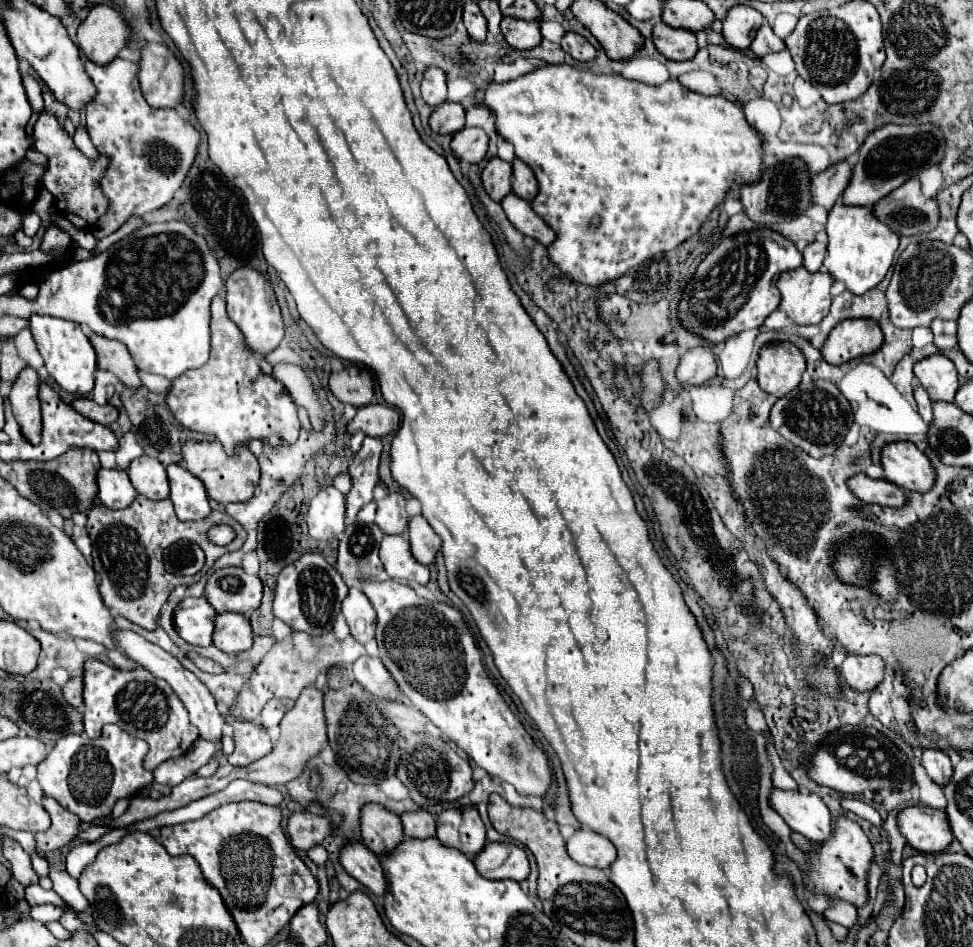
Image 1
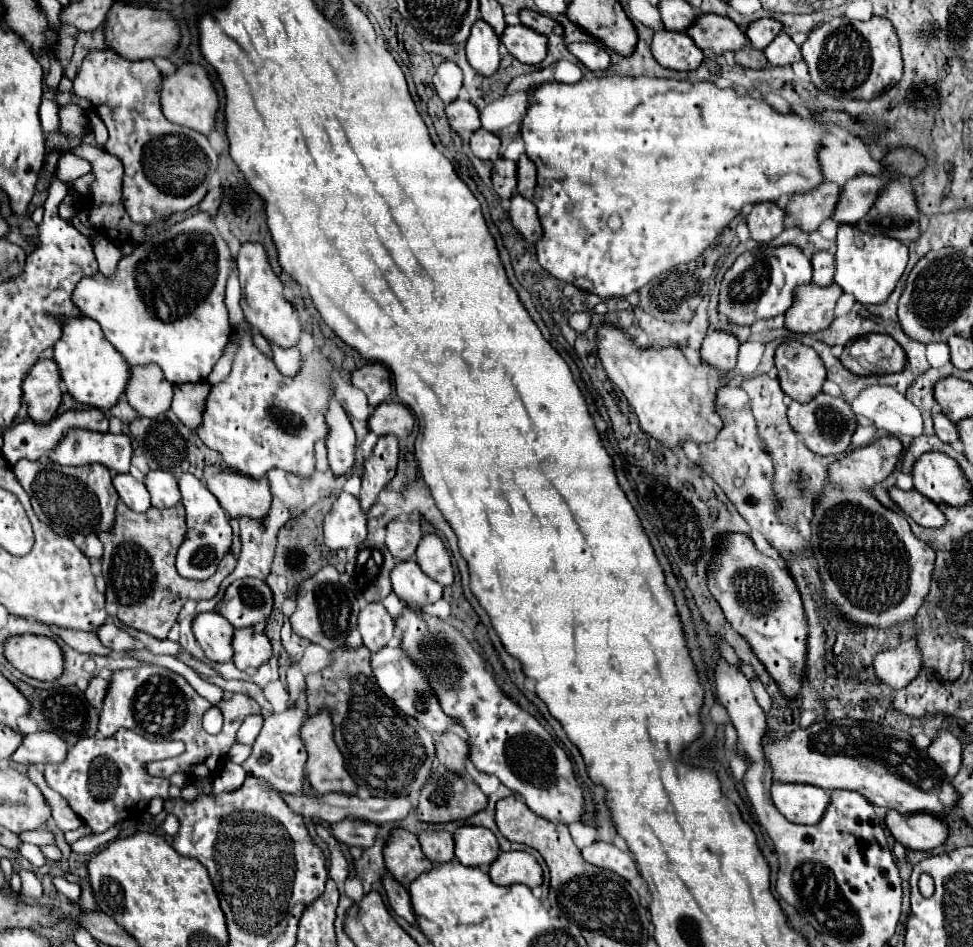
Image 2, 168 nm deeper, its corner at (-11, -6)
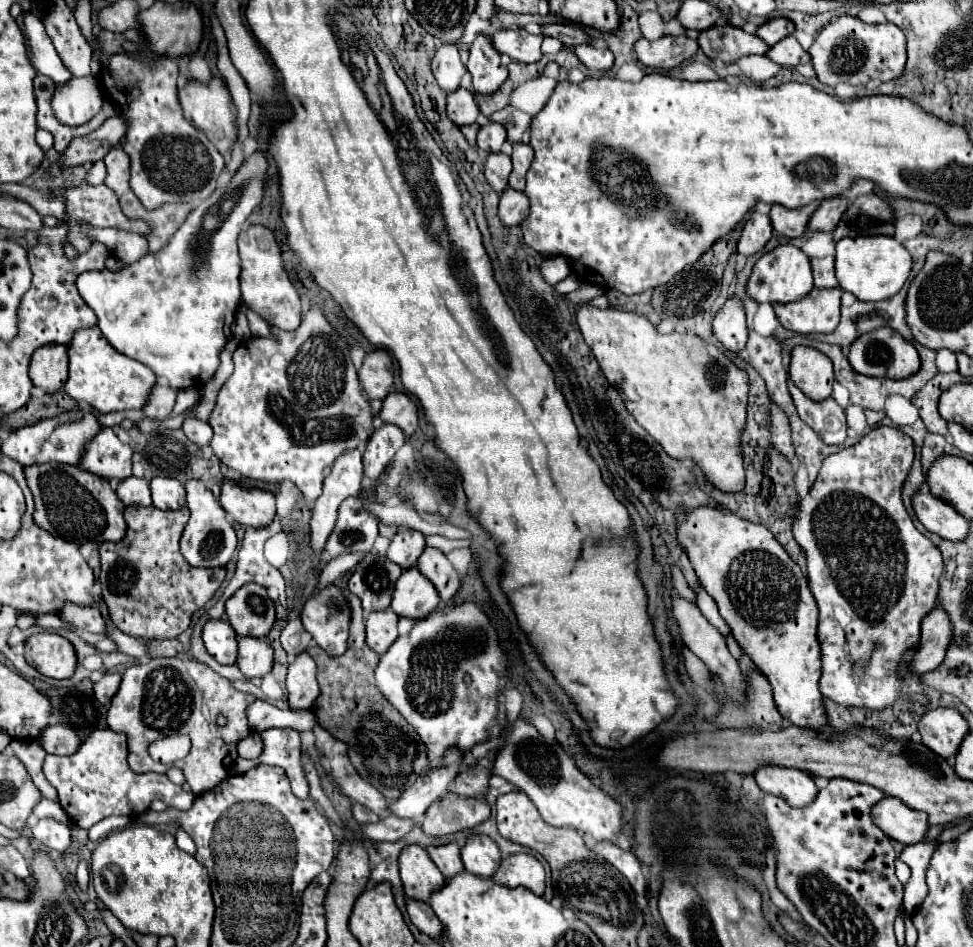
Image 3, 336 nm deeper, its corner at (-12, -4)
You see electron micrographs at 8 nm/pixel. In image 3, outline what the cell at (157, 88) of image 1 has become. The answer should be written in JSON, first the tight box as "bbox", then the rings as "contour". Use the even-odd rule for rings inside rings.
{"bbox":[178,77,234,153],"contour":[[[212,77],[208,83],[202,81],[188,81],[182,89],[178,89],[178,101],[184,111],[184,119],[190,121],[196,129],[204,131],[206,137],[216,145],[220,153],[230,151],[234,141],[234,125],[232,125],[232,111],[230,111],[230,93],[220,77]]]}

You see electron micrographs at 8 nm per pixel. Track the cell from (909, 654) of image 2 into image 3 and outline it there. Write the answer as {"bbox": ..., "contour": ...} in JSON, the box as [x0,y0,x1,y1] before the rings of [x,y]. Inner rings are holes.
{"bbox":[910,607,952,675],"contour":[[[934,607],[922,619],[920,643],[916,649],[916,657],[910,661],[910,671],[914,675],[924,675],[928,671],[934,671],[944,661],[950,637],[952,637],[952,629],[944,609]]]}

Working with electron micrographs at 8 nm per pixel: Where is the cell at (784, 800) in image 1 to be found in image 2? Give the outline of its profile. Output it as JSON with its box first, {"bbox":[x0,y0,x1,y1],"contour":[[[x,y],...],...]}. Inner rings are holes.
{"bbox":[771,783,829,825],"contour":[[[773,783],[771,797],[781,815],[801,825],[815,825],[829,805],[829,795],[821,787],[801,783]]]}

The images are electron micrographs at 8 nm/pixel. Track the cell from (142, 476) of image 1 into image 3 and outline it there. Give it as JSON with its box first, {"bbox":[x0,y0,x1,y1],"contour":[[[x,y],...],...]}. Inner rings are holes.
{"bbox":[150,477,186,509],"contour":[[[154,477],[150,481],[152,491],[152,503],[158,509],[180,509],[186,503],[184,487],[178,479],[172,477]]]}

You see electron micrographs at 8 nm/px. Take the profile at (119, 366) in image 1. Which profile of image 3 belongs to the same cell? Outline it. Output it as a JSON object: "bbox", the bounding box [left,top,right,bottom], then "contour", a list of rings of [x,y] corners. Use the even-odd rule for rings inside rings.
{"bbox":[142,381,176,419],"contour":[[[156,381],[156,385],[152,387],[152,391],[150,391],[150,395],[148,395],[148,401],[146,401],[146,405],[142,407],[142,411],[144,411],[148,417],[162,419],[162,417],[166,417],[166,415],[172,411],[174,401],[176,401],[176,391],[174,391],[172,387],[168,387],[166,383]]]}

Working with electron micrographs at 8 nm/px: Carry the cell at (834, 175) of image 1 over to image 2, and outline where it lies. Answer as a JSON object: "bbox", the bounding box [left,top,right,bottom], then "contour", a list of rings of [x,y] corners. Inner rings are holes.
{"bbox":[785,181,839,233],"contour":[[[825,181],[811,193],[791,197],[791,201],[785,207],[785,213],[787,217],[795,217],[795,225],[801,231],[811,233],[825,219],[829,219],[829,215],[833,215],[837,201],[839,201],[839,185]]]}

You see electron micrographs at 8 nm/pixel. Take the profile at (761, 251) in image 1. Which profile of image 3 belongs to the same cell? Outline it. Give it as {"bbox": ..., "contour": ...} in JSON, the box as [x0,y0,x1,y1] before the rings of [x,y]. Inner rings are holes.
{"bbox":[746,243,814,303],"contour":[[[788,243],[788,245],[778,245],[776,249],[762,255],[754,263],[752,275],[746,283],[746,295],[756,303],[792,303],[810,293],[812,287],[814,283],[812,283],[810,259],[798,247]]]}

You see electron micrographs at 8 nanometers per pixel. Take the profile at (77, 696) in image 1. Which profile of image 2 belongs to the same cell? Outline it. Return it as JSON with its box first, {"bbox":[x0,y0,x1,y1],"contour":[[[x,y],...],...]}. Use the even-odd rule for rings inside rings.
{"bbox":[85,677,109,709],"contour":[[[93,677],[93,679],[89,681],[89,687],[87,687],[87,691],[85,691],[85,697],[87,697],[87,701],[89,701],[93,707],[101,709],[103,699],[105,699],[105,695],[107,695],[107,689],[109,689],[109,681],[105,681],[105,679],[101,679],[101,677]]]}

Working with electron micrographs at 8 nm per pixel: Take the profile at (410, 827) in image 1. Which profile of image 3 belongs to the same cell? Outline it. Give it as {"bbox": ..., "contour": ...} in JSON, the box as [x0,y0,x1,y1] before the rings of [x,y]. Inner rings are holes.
{"bbox":[426,843,464,879],"contour":[[[448,843],[448,845],[438,845],[438,847],[426,847],[430,859],[436,863],[436,867],[440,869],[440,873],[450,879],[454,877],[454,873],[460,873],[464,869],[462,859],[460,859],[460,847],[456,843]]]}

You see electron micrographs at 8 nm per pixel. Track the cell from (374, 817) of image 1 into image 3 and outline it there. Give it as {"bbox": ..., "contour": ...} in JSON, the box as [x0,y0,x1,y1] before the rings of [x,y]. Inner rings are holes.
{"bbox":[398,845,444,901],"contour":[[[406,845],[398,857],[400,865],[400,879],[404,885],[404,893],[412,899],[428,901],[430,893],[444,885],[444,875],[438,867],[422,853],[420,845]]]}

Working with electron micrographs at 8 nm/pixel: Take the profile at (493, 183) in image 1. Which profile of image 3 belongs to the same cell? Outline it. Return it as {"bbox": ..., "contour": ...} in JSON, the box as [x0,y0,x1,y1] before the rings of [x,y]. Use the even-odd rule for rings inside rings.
{"bbox":[484,153,512,193],"contour":[[[490,153],[488,155],[484,175],[496,193],[502,193],[508,187],[510,171],[512,171],[512,161],[508,155],[504,155],[504,153]]]}

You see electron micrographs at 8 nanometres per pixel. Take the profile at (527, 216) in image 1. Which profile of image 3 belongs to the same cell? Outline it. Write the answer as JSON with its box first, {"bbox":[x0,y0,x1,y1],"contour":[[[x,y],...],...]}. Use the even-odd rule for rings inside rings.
{"bbox":[500,187,530,227],"contour":[[[512,187],[506,189],[506,193],[502,193],[500,197],[500,221],[506,227],[516,227],[522,225],[522,221],[528,217],[530,213],[530,201],[522,191],[516,191]]]}

